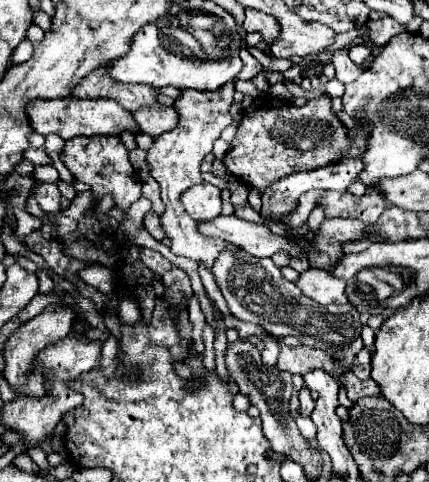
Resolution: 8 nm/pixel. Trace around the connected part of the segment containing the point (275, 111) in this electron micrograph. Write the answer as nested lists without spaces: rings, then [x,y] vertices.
[[[262,96],[246,108],[224,164],[230,174],[262,192],[282,176],[336,162],[344,148],[348,148],[348,128],[332,112],[328,98],[298,108],[288,100]]]

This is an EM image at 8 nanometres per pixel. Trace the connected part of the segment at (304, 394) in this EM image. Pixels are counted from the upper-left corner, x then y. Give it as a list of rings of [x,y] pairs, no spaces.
[[[302,388],[300,390],[300,414],[302,416],[310,416],[314,410],[314,400],[310,398],[310,390]]]

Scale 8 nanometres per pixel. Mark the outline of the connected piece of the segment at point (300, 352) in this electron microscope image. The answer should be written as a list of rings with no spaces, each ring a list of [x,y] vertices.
[[[280,344],[280,360],[278,360],[278,368],[280,370],[288,370],[292,374],[304,376],[306,372],[312,372],[316,368],[324,368],[326,372],[332,372],[336,364],[332,364],[332,358],[326,352],[320,352],[316,348],[298,344],[298,346],[286,346]]]

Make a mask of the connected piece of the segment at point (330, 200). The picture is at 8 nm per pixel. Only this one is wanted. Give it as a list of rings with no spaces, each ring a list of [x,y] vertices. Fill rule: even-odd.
[[[366,190],[362,198],[348,192],[328,192],[320,198],[320,206],[324,206],[326,218],[356,218],[372,224],[388,208],[388,202],[380,200],[376,190]]]

